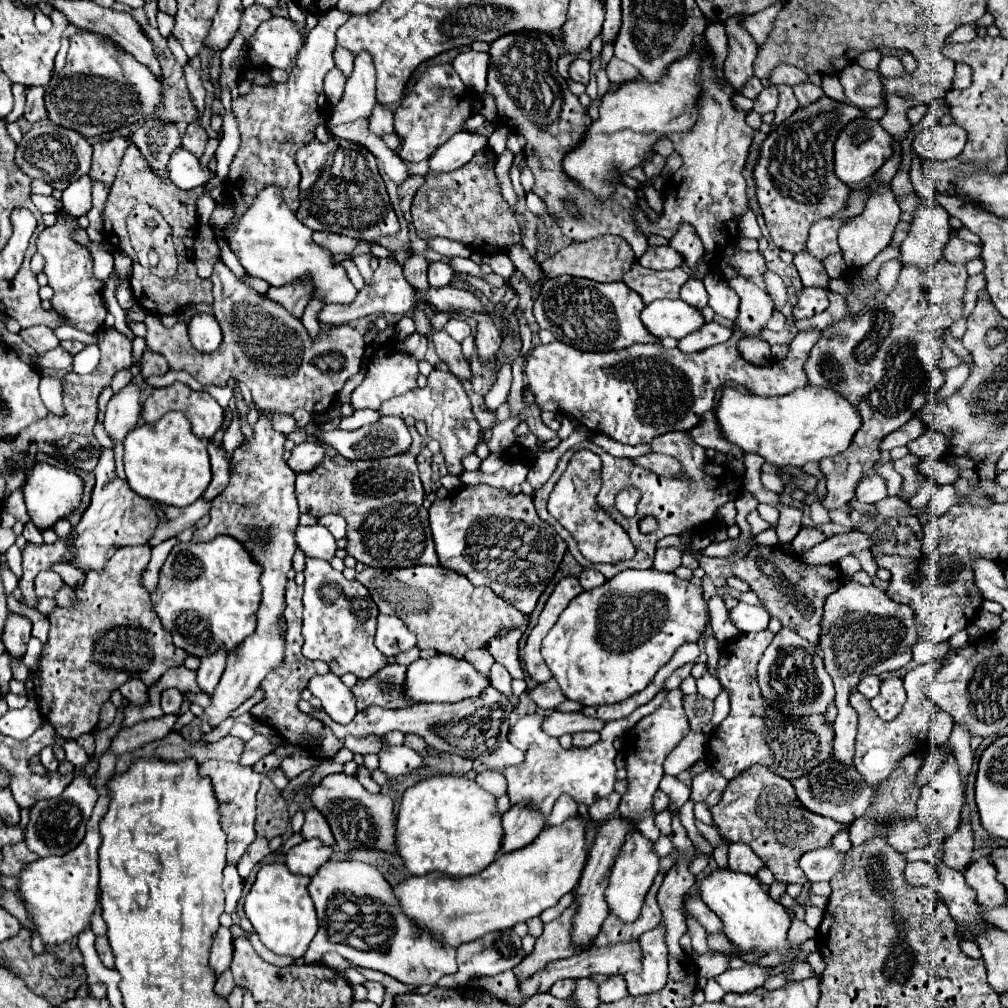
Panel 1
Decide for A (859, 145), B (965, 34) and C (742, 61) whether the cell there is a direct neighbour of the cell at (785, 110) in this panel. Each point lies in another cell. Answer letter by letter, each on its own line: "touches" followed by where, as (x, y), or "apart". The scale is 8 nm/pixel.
A: apart
B: apart
C: apart

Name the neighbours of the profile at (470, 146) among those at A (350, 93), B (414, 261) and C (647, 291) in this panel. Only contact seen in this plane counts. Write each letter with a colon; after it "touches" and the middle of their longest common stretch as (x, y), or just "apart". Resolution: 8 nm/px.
A: apart
B: apart
C: apart

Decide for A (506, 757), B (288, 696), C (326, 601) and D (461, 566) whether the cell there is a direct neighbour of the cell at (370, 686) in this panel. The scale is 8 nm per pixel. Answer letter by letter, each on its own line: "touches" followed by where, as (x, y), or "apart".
A: touches (383, 707)
B: apart
C: touches (374, 673)
D: apart

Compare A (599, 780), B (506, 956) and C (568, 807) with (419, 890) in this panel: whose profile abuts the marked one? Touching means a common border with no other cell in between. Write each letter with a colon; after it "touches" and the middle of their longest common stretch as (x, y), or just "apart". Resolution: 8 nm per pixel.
A: touches (534, 810)
B: touches (482, 935)
C: touches (565, 822)

